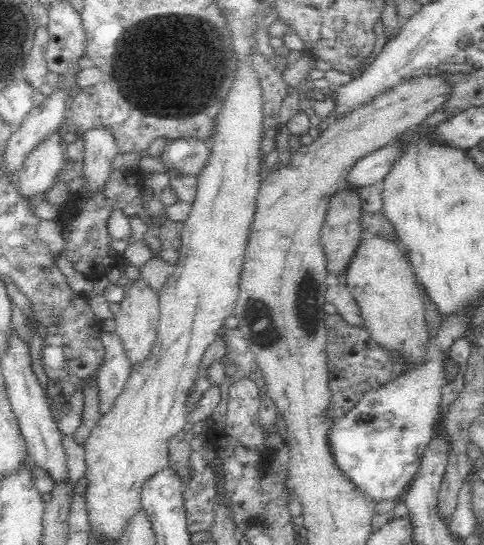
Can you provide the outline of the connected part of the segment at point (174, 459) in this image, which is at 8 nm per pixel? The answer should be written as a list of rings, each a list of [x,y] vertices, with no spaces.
[[[180,430],[171,440],[169,440],[168,464],[175,471],[179,478],[179,483],[183,488],[187,488],[193,479],[193,469],[190,463],[191,440],[195,438],[192,430]]]

